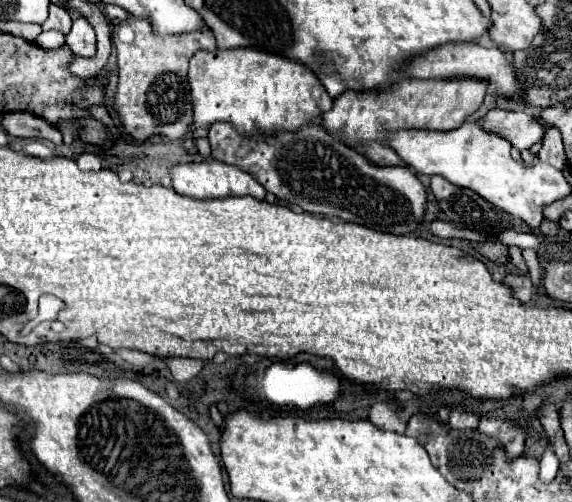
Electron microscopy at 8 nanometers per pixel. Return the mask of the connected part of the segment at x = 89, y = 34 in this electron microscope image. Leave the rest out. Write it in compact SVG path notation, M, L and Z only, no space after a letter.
M86 18L74 20L74 26L70 34L66 36L66 44L76 56L92 58L96 54L96 34L94 34L92 24Z

